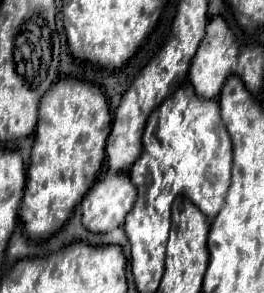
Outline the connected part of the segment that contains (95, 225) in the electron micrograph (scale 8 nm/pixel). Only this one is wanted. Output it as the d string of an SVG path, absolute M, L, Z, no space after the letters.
M102 173L82 199L82 225L92 233L108 233L124 225L138 189L126 173Z

